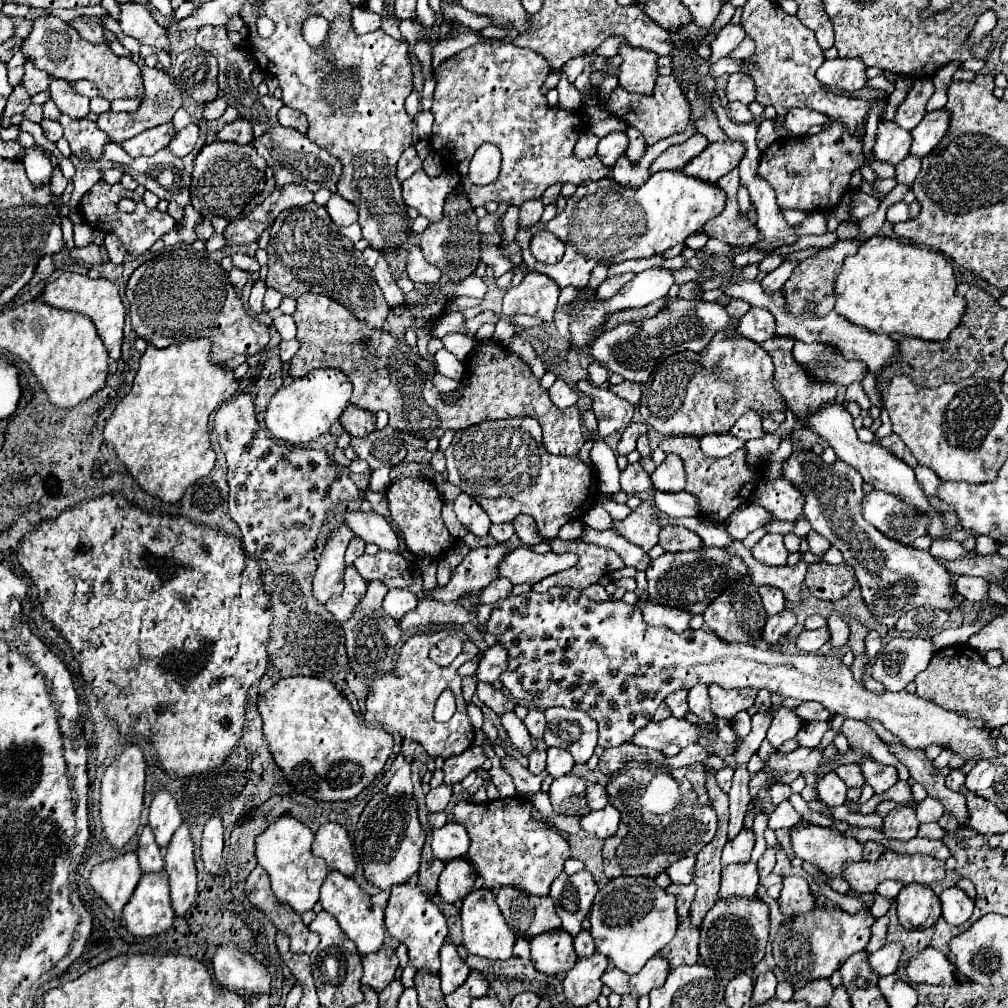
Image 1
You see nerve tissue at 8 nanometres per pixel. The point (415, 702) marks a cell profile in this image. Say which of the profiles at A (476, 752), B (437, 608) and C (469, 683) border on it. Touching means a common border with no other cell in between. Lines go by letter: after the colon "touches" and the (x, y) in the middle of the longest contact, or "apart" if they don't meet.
A: touches (460, 752)
B: touches (437, 626)
C: touches (462, 690)

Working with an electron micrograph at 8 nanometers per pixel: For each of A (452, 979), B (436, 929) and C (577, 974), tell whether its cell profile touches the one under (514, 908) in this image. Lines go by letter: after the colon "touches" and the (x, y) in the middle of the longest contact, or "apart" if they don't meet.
A: apart
B: apart
C: apart

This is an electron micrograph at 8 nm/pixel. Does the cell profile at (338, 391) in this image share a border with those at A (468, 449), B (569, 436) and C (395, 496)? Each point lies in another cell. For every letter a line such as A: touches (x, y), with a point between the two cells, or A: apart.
A: apart
B: touches (333, 368)
C: apart

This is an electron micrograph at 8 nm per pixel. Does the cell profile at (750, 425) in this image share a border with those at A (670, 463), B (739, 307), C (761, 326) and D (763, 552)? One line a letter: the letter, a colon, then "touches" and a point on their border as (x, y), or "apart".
A: apart
B: apart
C: apart
D: apart

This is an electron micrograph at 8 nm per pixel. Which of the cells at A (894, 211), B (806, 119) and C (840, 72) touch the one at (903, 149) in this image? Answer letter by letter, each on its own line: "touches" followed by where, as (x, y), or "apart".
A: apart
B: apart
C: apart

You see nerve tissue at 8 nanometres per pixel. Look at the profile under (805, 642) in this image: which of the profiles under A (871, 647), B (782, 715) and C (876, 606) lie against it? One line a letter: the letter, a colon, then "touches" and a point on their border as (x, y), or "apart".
A: apart
B: apart
C: apart

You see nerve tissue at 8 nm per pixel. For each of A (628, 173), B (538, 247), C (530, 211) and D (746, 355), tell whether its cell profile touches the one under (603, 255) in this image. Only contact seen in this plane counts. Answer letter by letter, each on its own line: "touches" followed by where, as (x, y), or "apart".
A: touches (629, 187)
B: touches (555, 236)
C: touches (530, 226)
D: apart

